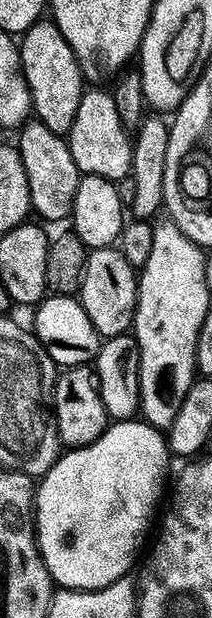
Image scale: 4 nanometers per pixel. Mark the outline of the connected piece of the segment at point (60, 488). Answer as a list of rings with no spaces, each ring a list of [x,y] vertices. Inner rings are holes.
[[[141,418],[113,421],[103,430],[100,438],[96,438],[91,444],[85,444],[79,448],[71,448],[59,455],[58,461],[37,481],[34,493],[34,535],[38,537],[38,552],[42,555],[44,566],[55,585],[75,590],[103,588],[112,582],[116,582],[122,576],[127,575],[131,571],[130,567],[132,567],[131,569],[135,567],[136,561],[139,559],[140,553],[147,543],[146,531],[149,530],[150,523],[152,523],[151,528],[155,523],[154,511],[157,510],[158,499],[162,496],[162,483],[166,480],[166,467],[169,466],[170,460],[172,461],[172,453],[168,447],[167,437],[159,429],[152,427]]]

